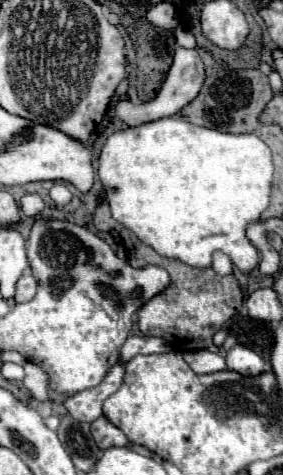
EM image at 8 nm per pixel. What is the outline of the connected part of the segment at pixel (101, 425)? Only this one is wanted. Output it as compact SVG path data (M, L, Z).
M105 416L97 418L97 420L91 424L91 432L93 432L95 444L97 444L101 450L107 450L107 448L111 448L111 446L127 446L127 444L129 444L127 436L125 436L117 426L113 426Z

